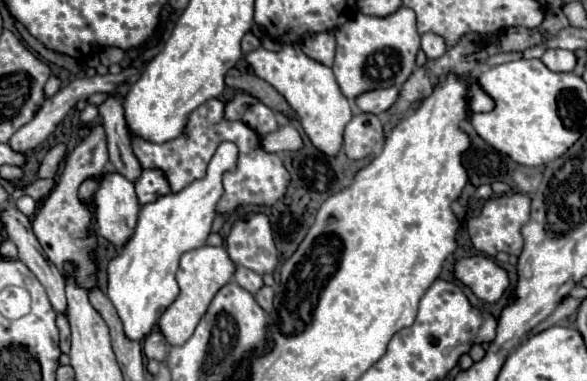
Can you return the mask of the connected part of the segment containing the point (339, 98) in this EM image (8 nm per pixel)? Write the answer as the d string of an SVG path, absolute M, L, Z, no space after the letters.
M283 43L279 51L269 51L265 47L253 49L245 55L245 61L253 67L257 77L273 85L289 101L289 105L297 111L299 121L311 143L327 157L339 155L343 147L343 131L353 113L349 101L343 97L339 85L335 83L333 71L327 65L307 57L297 43Z

